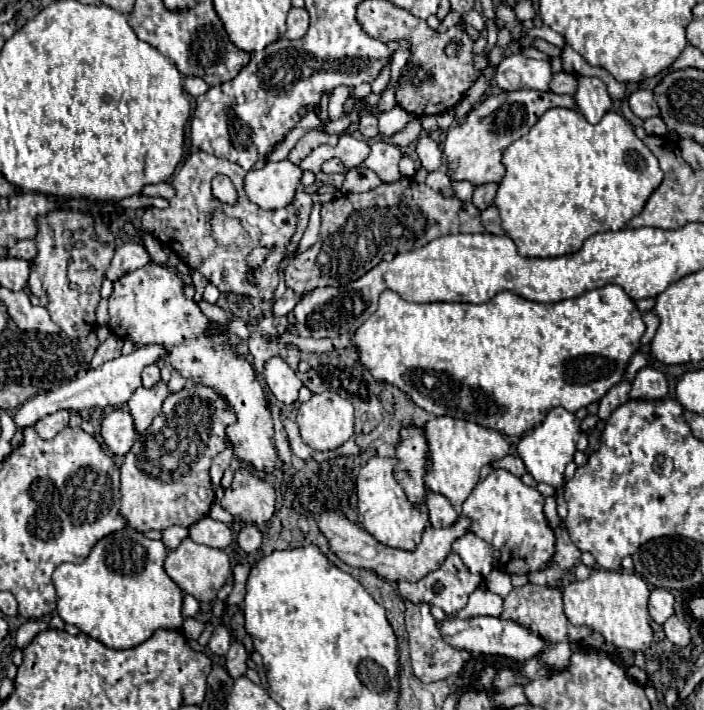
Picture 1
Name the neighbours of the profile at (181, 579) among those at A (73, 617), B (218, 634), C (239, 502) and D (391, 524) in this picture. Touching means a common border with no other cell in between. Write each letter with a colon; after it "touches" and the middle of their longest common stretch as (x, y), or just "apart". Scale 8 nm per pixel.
A: touches (170, 577)
B: apart
C: apart
D: apart

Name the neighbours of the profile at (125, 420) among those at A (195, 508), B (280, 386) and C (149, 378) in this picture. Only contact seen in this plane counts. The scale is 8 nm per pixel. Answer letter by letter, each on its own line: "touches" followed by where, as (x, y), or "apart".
A: touches (132, 445)
B: apart
C: apart

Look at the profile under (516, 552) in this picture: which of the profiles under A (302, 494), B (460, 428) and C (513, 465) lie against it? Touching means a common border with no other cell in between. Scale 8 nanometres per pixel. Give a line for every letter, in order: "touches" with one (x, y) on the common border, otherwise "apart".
A: touches (468, 519)
B: touches (468, 496)
C: touches (508, 471)

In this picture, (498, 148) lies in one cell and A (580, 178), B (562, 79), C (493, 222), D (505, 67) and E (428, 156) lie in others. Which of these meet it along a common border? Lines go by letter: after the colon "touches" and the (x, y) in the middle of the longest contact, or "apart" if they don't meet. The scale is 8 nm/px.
A: touches (527, 133)
B: touches (561, 93)
C: apart
D: touches (525, 89)
E: touches (442, 157)

